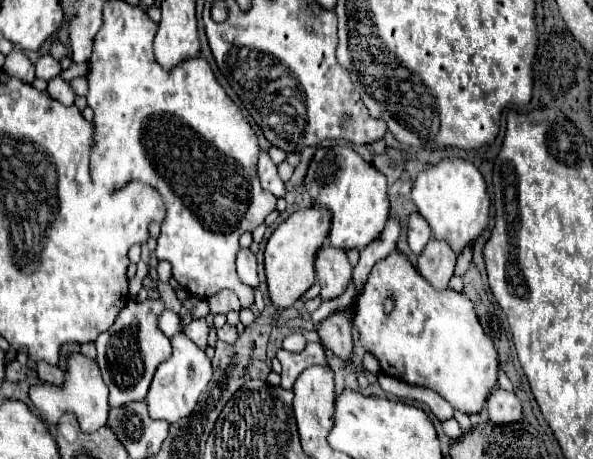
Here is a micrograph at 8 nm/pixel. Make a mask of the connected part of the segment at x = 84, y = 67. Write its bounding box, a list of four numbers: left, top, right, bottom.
[60,63,89,80]

